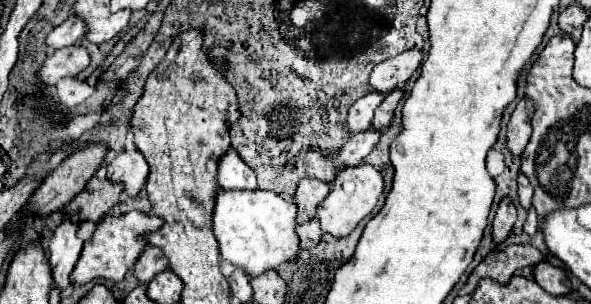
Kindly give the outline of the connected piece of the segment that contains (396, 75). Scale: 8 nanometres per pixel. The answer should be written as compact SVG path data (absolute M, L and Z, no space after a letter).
M409 49L397 57L377 63L369 77L371 89L377 93L383 93L383 95L393 89L401 89L411 79L411 75L417 71L417 67L421 65L421 57L423 57L421 51Z

